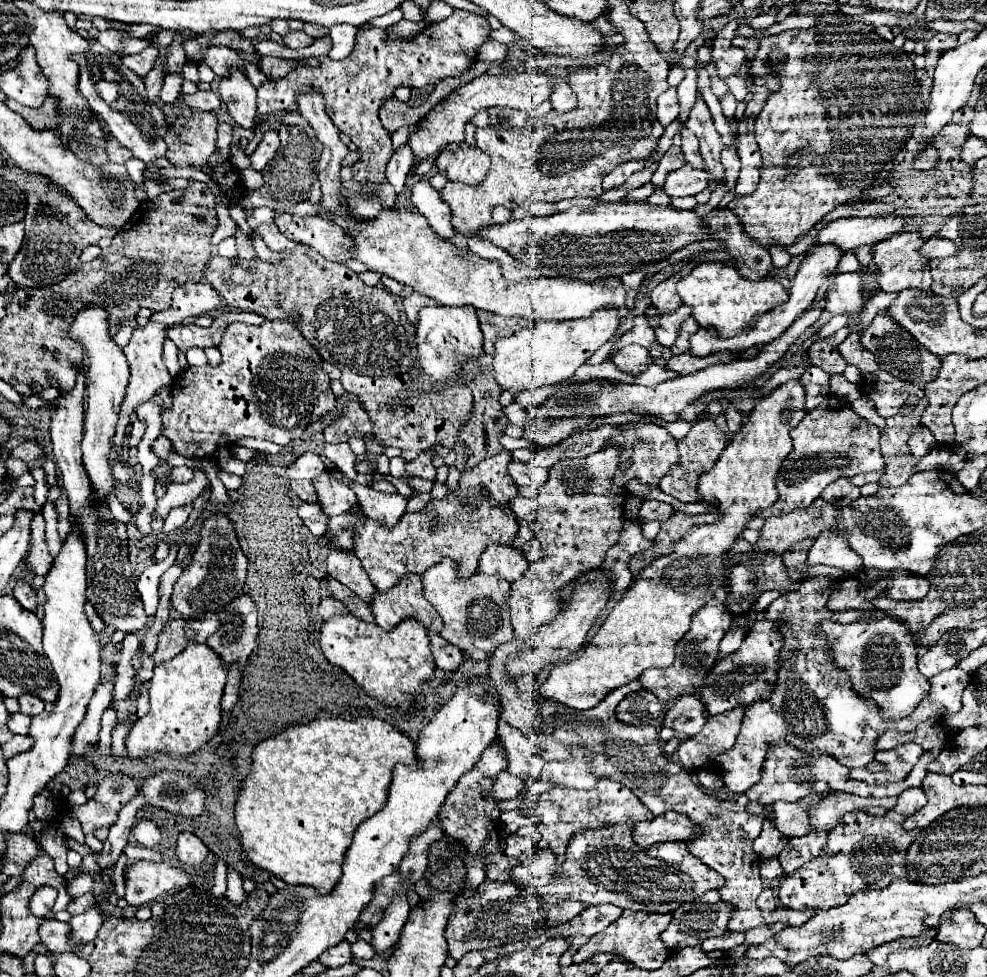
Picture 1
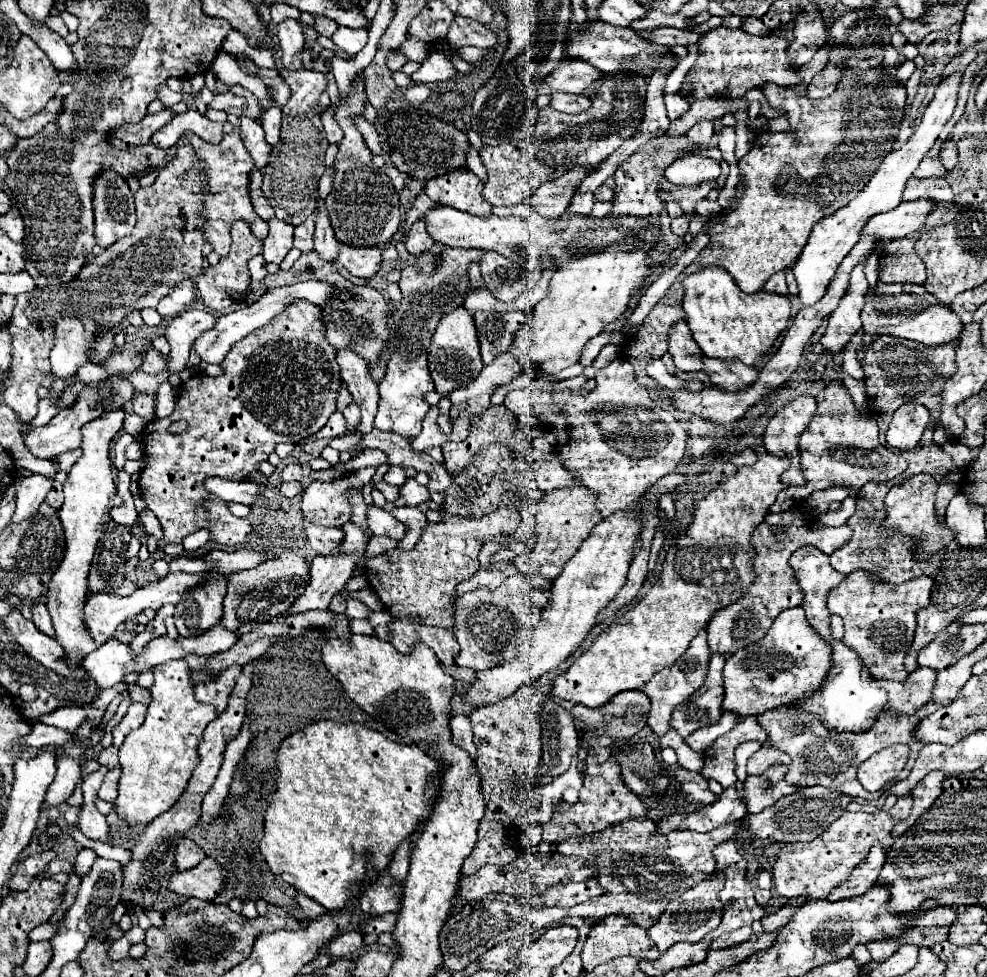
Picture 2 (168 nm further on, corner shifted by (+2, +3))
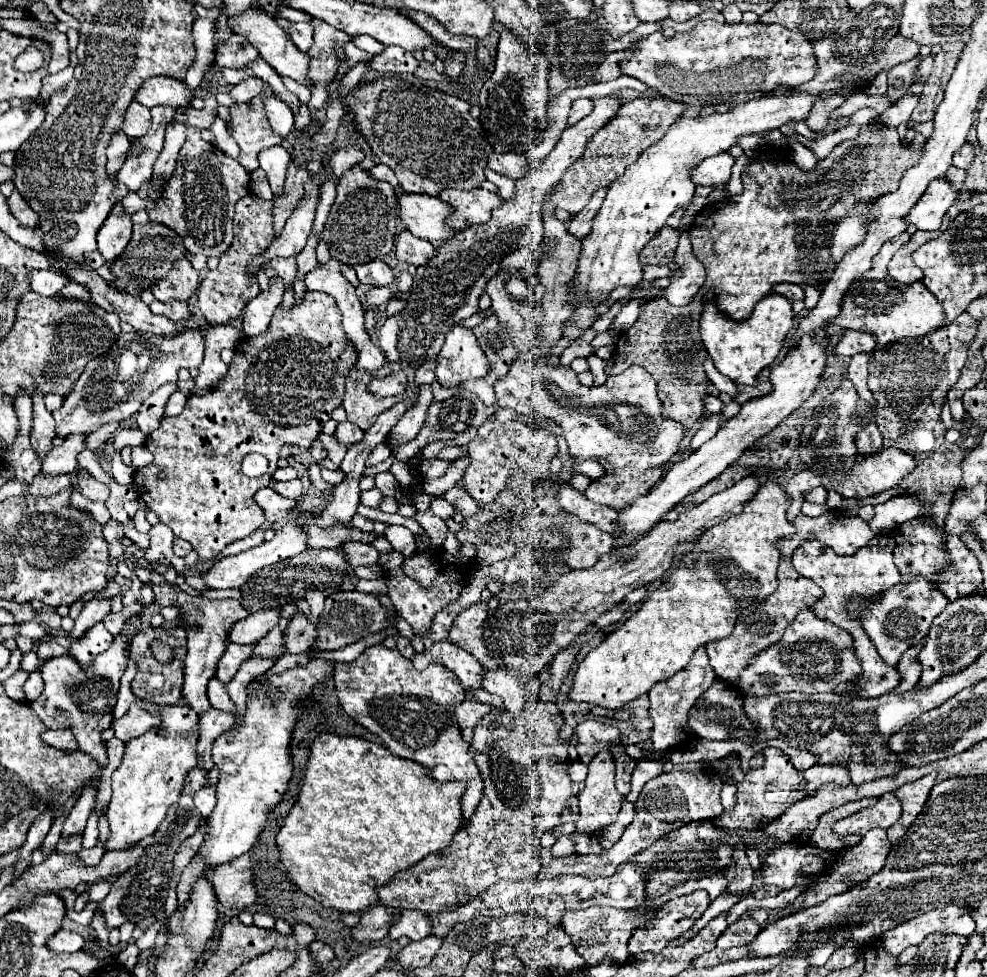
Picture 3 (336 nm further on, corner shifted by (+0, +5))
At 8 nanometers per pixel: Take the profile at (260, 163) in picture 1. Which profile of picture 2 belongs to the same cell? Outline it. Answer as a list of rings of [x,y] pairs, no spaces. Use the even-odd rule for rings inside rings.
[[[270,107],[262,113],[262,127],[266,133],[266,143],[274,147],[280,139],[280,109],[278,107]]]

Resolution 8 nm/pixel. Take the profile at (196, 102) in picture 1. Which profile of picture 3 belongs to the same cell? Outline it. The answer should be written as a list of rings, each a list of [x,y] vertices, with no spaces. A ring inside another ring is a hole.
[[[248,77],[248,79],[244,79],[242,83],[234,85],[234,89],[230,91],[230,97],[232,97],[236,103],[246,103],[246,101],[250,101],[252,97],[260,95],[264,87],[266,87],[266,83],[264,83],[262,79],[258,79],[258,77]]]

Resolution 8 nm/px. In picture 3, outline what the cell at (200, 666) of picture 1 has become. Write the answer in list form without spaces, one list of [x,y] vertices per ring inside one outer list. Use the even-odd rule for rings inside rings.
[[[166,705],[160,711],[150,711],[152,715],[162,719],[162,729],[156,735],[156,731],[146,733],[138,739],[132,739],[130,743],[126,743],[126,751],[122,757],[120,767],[112,773],[112,801],[108,807],[108,823],[110,823],[110,835],[104,843],[106,849],[132,849],[136,843],[140,843],[144,837],[152,835],[158,825],[164,821],[168,809],[180,799],[182,795],[182,785],[184,785],[184,777],[190,769],[196,767],[196,753],[194,747],[198,743],[198,715],[188,707],[188,705]]]

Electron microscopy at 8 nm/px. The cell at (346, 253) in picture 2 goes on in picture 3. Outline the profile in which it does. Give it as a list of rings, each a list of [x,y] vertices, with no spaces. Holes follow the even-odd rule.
[[[370,261],[370,263],[366,263],[366,265],[358,265],[356,273],[358,273],[360,283],[370,285],[370,287],[392,285],[394,279],[396,279],[394,271],[392,271],[386,263],[382,263],[382,261]]]

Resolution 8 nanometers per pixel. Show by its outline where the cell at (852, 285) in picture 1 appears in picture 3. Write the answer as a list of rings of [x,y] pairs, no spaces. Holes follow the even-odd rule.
[[[846,331],[842,341],[834,347],[834,353],[852,357],[856,353],[870,353],[874,351],[874,347],[876,347],[876,339],[872,335],[860,331]]]

